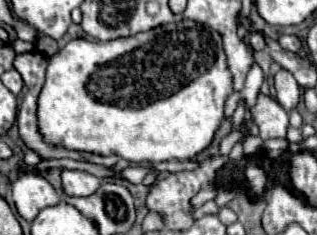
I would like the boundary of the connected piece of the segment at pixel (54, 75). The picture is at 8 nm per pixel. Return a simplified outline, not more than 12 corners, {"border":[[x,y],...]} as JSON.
{"border":[[184,19],[48,59],[40,133],[190,161],[234,93]]}

